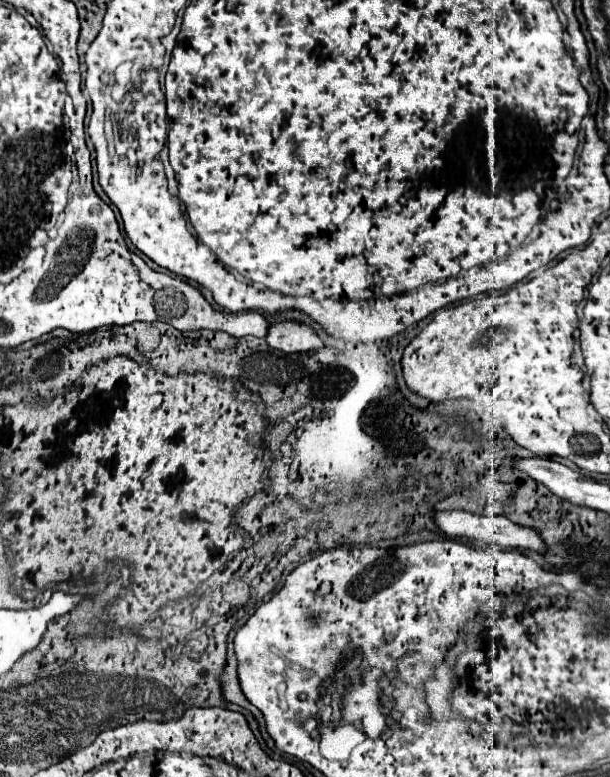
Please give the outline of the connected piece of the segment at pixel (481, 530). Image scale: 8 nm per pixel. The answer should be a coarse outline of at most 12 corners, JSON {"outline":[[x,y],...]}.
{"outline":[[435,513],[449,537],[503,549],[545,551],[535,529],[507,517]]}

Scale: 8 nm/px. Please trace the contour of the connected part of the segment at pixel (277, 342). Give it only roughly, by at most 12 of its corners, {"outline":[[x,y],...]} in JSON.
{"outline":[[283,321],[269,329],[267,343],[283,353],[323,347],[305,323]]}

